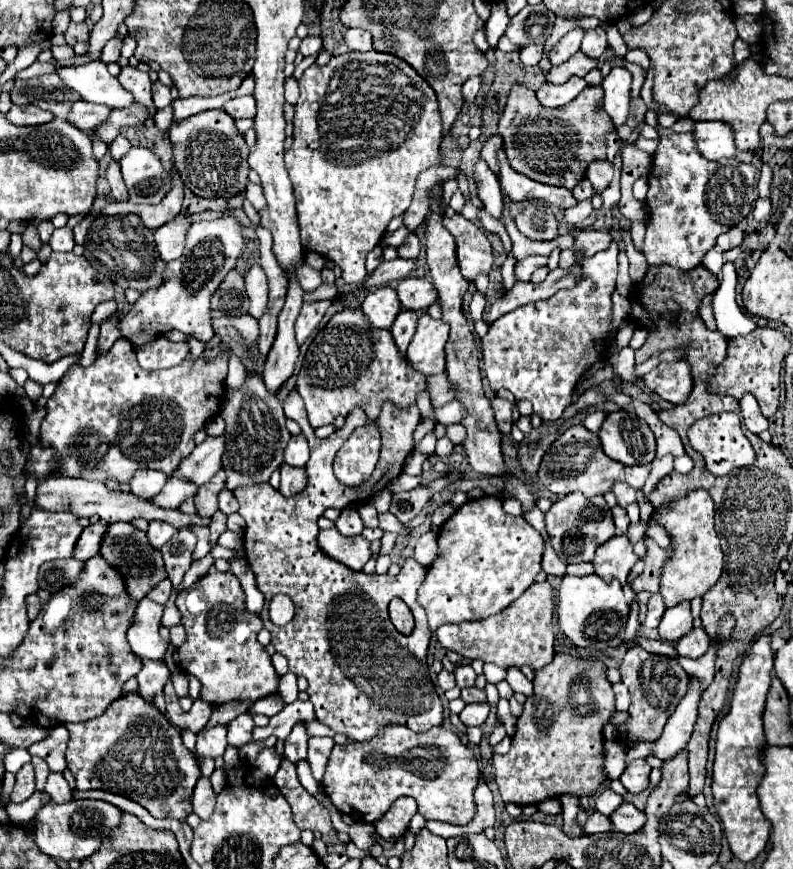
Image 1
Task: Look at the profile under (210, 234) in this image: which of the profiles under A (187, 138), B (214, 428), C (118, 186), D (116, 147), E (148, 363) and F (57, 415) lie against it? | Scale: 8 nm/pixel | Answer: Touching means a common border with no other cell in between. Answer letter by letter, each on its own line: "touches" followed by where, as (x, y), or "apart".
A: apart
B: apart
C: apart
D: apart
E: touches (149, 342)
F: touches (128, 342)

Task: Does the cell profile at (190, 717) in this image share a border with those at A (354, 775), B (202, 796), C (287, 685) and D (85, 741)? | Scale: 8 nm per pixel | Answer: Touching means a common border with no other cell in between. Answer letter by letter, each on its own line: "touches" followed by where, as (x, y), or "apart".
A: apart
B: apart
C: apart
D: touches (171, 722)

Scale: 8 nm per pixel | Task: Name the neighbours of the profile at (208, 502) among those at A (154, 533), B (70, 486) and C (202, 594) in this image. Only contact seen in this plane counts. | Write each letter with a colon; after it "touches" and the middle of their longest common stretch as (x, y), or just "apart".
A: apart
B: touches (203, 515)
C: apart

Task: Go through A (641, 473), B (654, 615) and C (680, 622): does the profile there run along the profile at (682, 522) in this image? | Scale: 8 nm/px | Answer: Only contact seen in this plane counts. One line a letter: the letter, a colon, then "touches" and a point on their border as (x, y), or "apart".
A: apart
B: touches (663, 599)
C: touches (679, 603)

